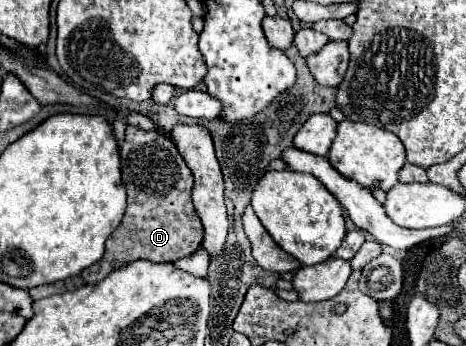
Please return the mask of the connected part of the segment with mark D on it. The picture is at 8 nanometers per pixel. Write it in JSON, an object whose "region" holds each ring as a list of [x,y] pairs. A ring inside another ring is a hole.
{"region":[[[126,128],[126,140],[120,148],[122,182],[128,192],[128,206],[120,226],[106,240],[102,260],[82,272],[88,284],[96,284],[112,270],[138,258],[150,262],[176,262],[194,254],[202,246],[204,228],[192,206],[194,178],[178,148],[158,132]]]}

